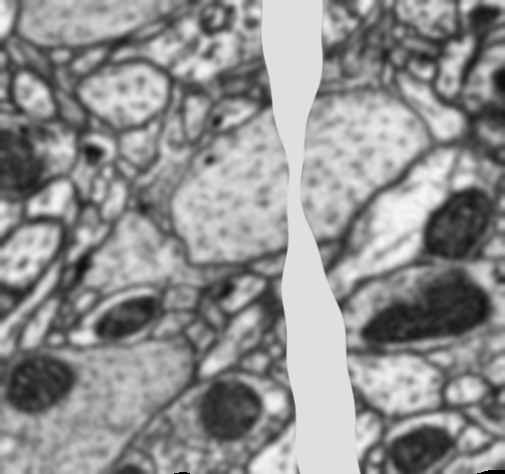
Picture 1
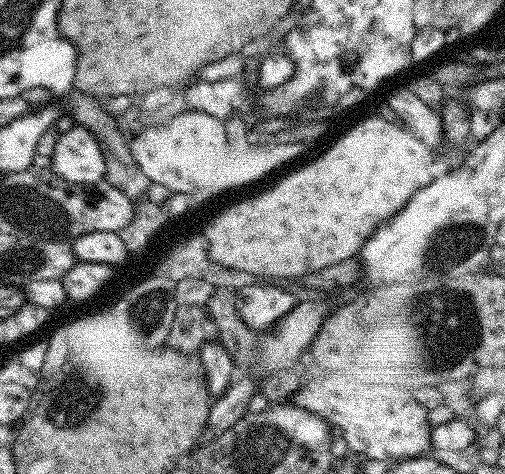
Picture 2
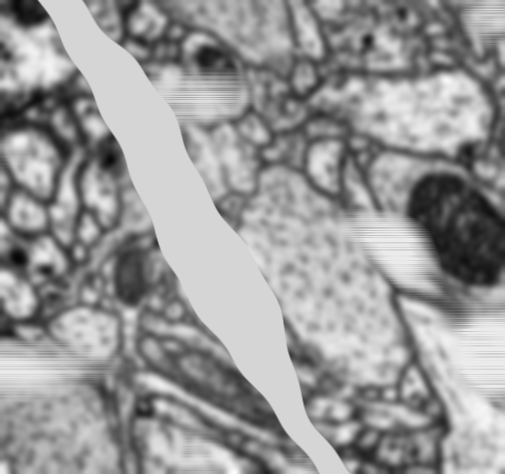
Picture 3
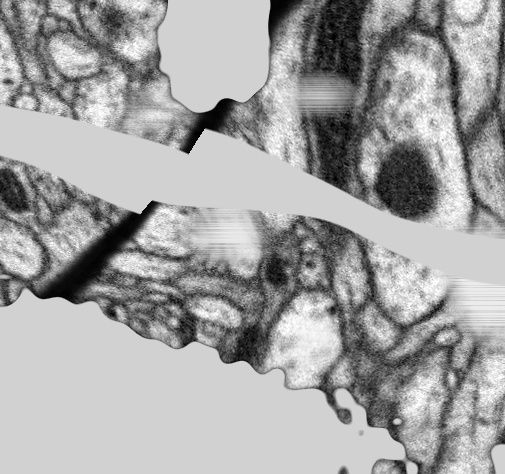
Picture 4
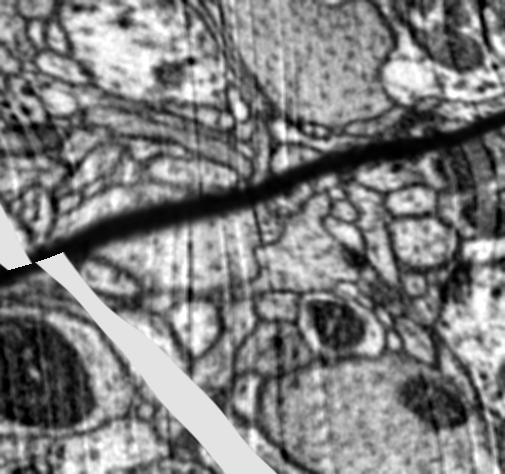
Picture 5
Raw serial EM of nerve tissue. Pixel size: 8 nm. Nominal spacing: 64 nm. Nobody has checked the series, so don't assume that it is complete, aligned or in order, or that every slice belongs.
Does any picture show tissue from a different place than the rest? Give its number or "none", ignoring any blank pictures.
4

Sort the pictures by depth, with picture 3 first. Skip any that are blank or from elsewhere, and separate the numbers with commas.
3, 5, 2, 1

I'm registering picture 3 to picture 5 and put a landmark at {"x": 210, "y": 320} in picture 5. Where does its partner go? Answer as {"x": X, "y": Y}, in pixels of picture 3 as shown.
{"x": 311, "y": 162}

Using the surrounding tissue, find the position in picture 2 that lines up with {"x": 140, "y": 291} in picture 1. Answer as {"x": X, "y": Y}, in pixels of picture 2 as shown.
{"x": 165, "y": 278}

